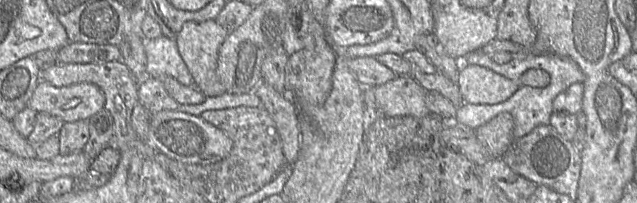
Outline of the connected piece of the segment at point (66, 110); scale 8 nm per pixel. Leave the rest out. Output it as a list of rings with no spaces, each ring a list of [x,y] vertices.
[[[40,80],[27,107],[37,113],[46,112],[68,123],[89,119],[104,107],[104,103],[104,93],[92,83],[55,87]]]

